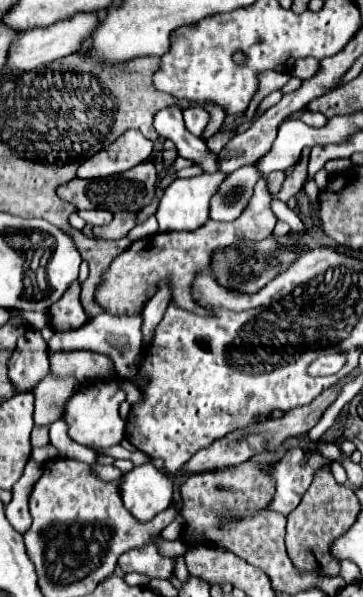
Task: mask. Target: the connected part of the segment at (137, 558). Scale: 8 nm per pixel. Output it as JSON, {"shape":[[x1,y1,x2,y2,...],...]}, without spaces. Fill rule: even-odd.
{"shape":[[156,534,148,544,122,554,118,566,124,572,138,572,148,578,170,580,174,576,174,558,158,552,158,540,164,540,164,536]]}

